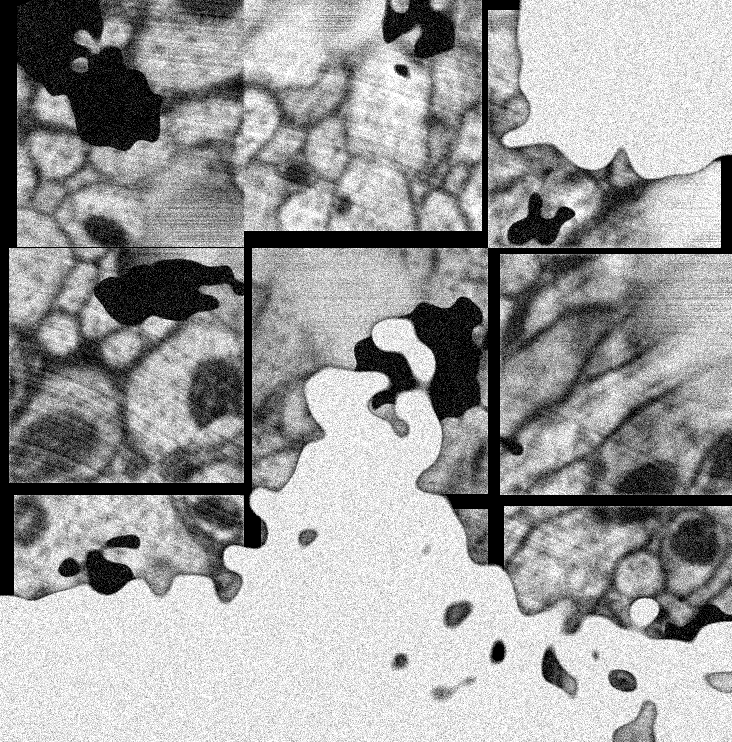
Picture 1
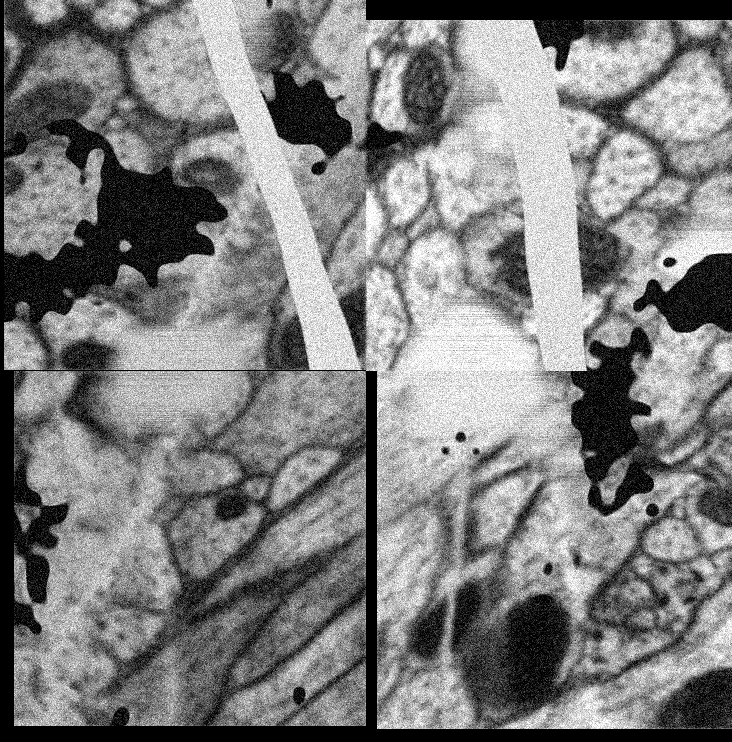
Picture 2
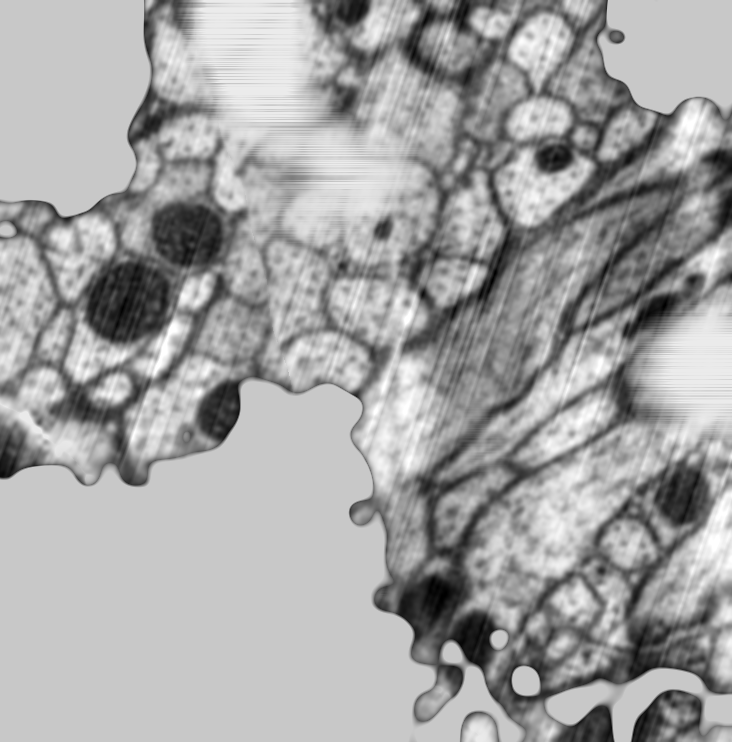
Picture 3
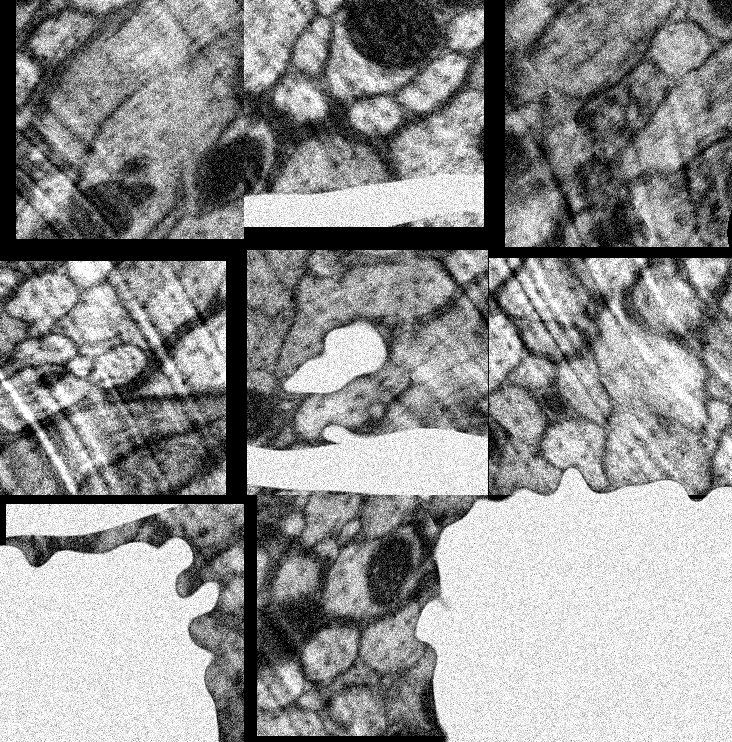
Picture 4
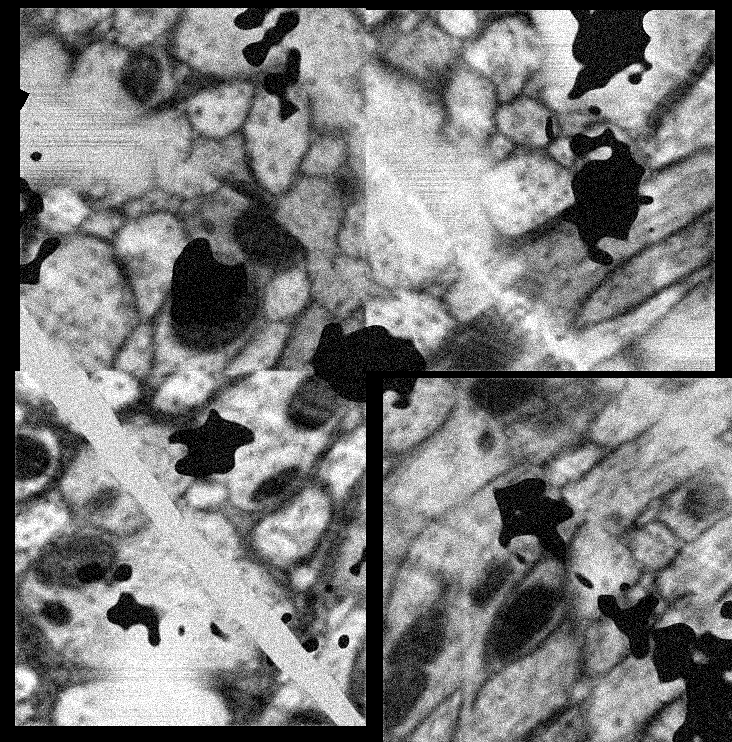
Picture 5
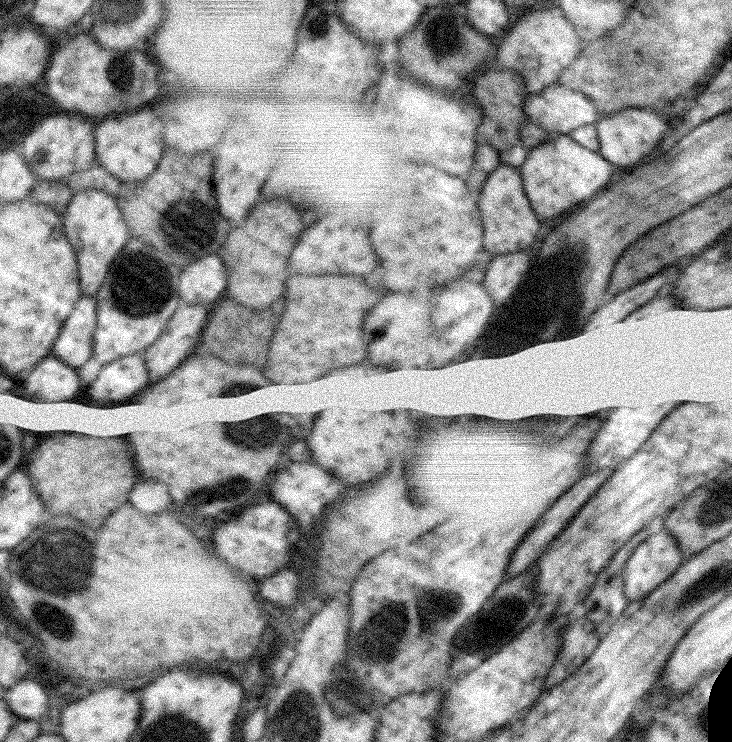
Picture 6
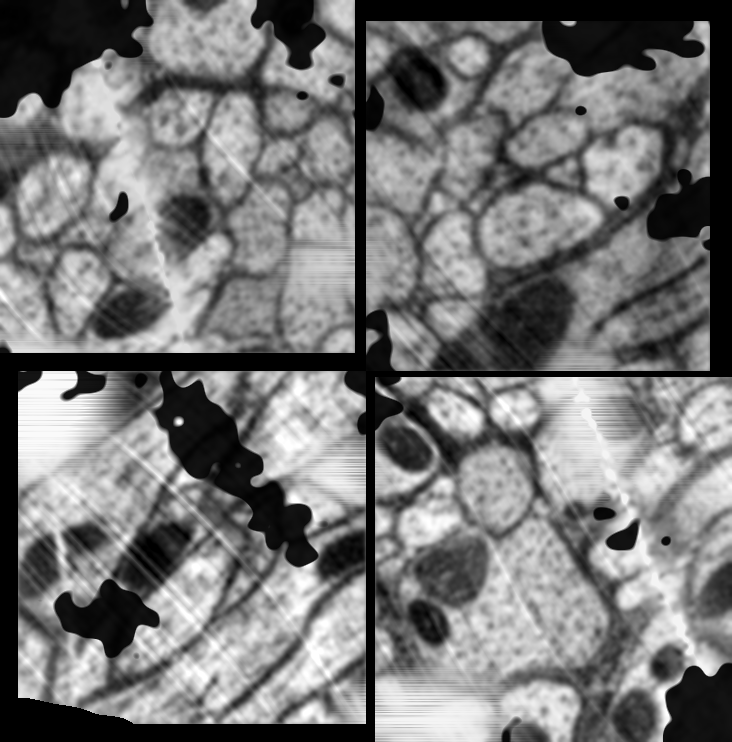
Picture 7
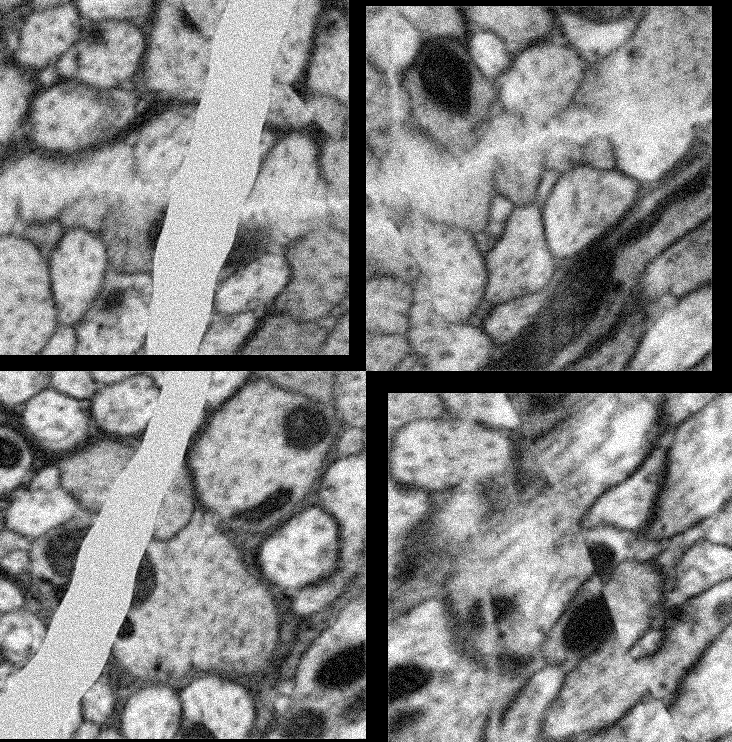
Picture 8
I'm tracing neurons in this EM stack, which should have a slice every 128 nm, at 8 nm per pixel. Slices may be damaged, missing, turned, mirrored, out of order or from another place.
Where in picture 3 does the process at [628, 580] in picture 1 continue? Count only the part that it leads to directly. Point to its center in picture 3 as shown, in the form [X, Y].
[630, 544]

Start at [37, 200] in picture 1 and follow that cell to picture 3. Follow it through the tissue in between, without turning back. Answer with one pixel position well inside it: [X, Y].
[36, 218]

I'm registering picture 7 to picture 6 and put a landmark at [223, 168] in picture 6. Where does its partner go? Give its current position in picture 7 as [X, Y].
[208, 151]

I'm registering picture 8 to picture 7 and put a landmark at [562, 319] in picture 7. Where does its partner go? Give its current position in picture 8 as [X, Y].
[603, 287]

